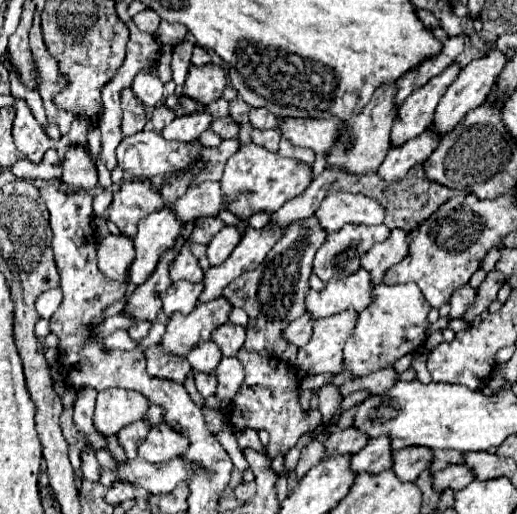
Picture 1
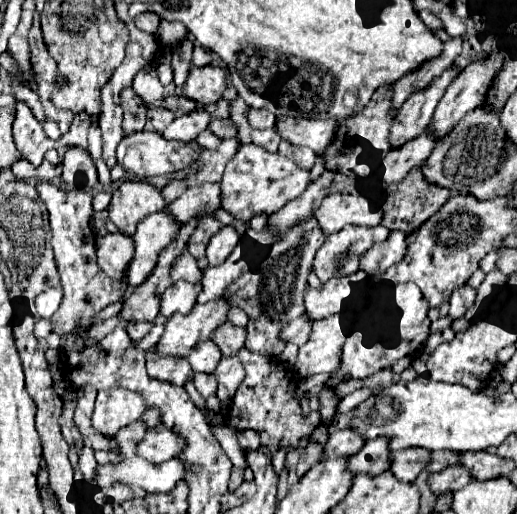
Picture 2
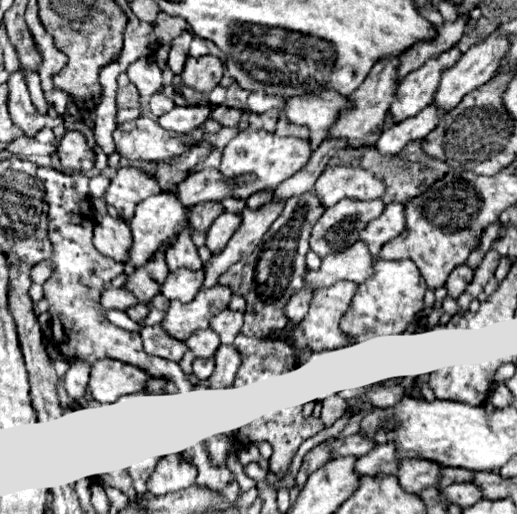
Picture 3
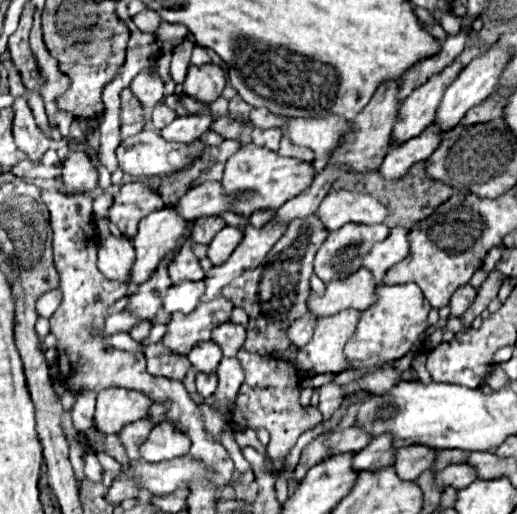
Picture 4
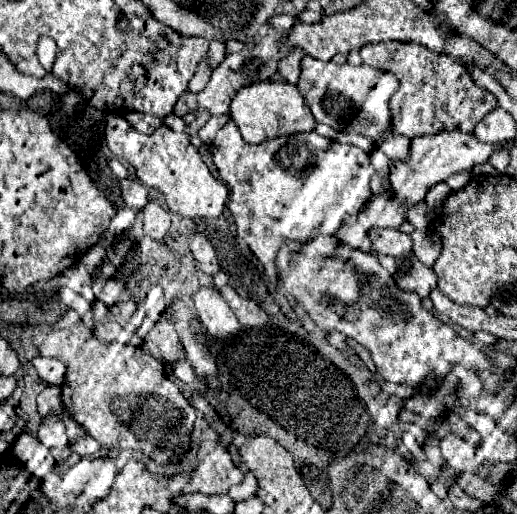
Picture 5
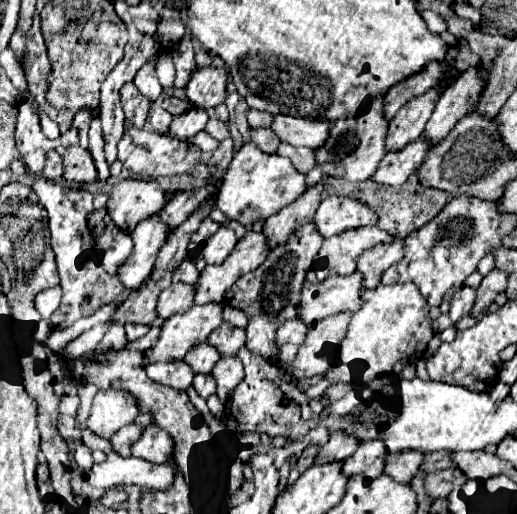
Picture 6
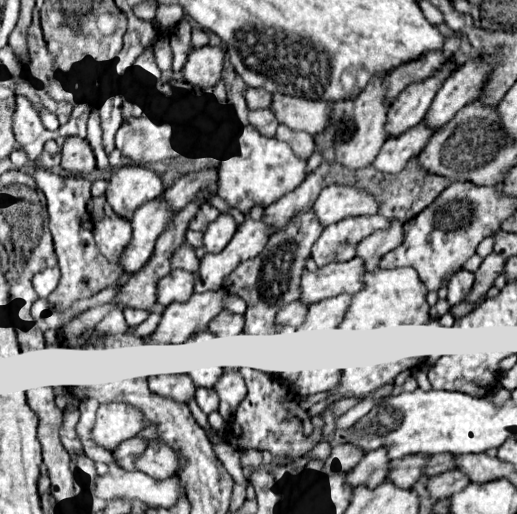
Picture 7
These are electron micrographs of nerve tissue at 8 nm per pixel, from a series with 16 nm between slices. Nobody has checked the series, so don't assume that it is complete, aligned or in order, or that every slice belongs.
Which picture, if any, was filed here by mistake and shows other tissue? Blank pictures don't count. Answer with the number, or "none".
5

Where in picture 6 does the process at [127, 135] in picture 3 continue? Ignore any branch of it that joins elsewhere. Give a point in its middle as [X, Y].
[146, 154]

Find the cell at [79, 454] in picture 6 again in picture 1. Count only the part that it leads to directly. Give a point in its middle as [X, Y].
[90, 466]

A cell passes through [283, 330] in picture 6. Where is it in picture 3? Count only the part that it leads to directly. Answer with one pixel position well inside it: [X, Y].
[298, 306]

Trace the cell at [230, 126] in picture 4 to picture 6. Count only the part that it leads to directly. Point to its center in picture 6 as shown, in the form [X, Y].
[218, 130]

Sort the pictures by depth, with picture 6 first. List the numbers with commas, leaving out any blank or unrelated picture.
6, 7, 2, 1, 4, 3

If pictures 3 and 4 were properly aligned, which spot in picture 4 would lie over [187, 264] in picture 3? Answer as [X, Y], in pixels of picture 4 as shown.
[189, 275]

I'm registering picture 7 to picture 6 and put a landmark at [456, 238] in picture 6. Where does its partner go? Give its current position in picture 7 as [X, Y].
[454, 223]

